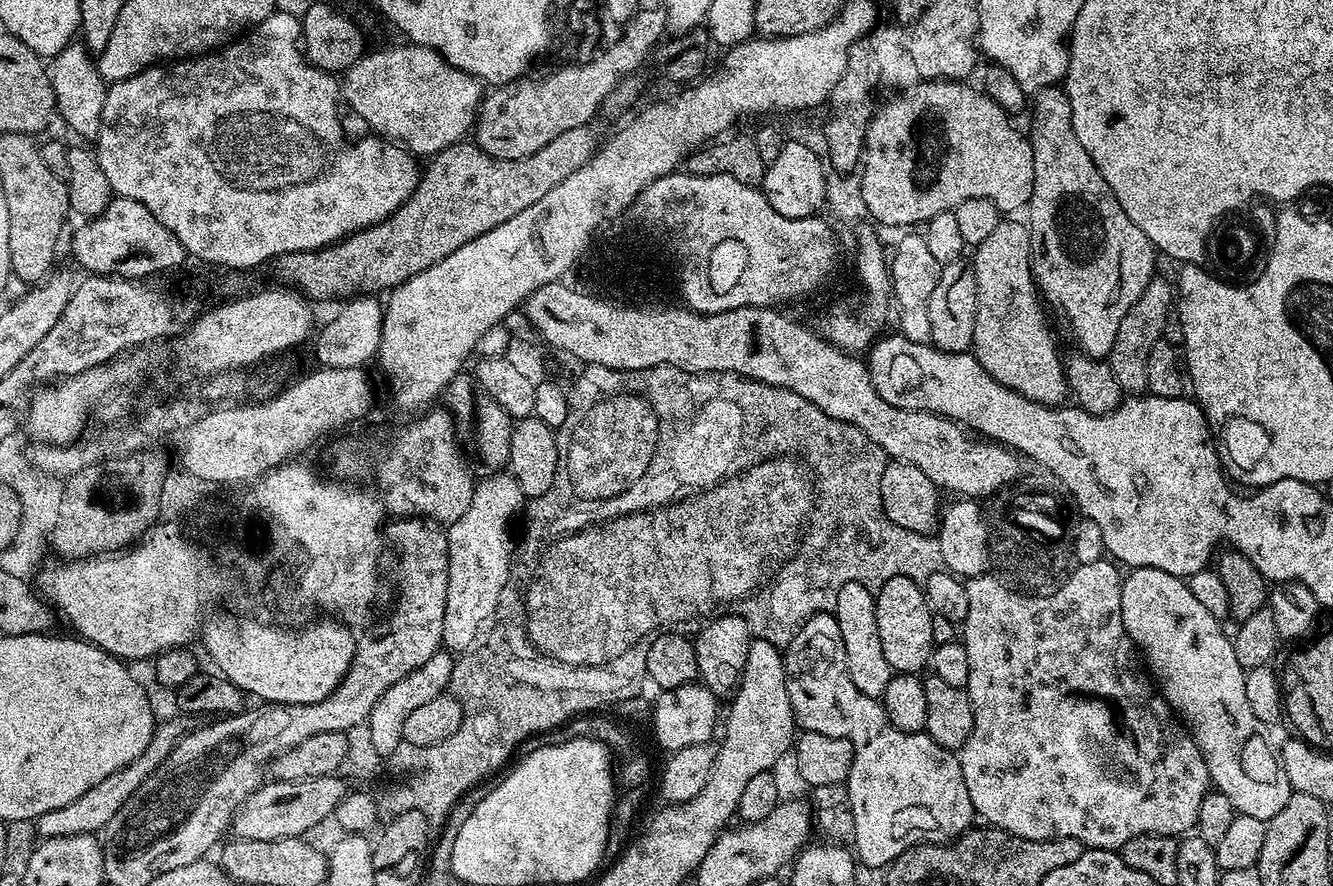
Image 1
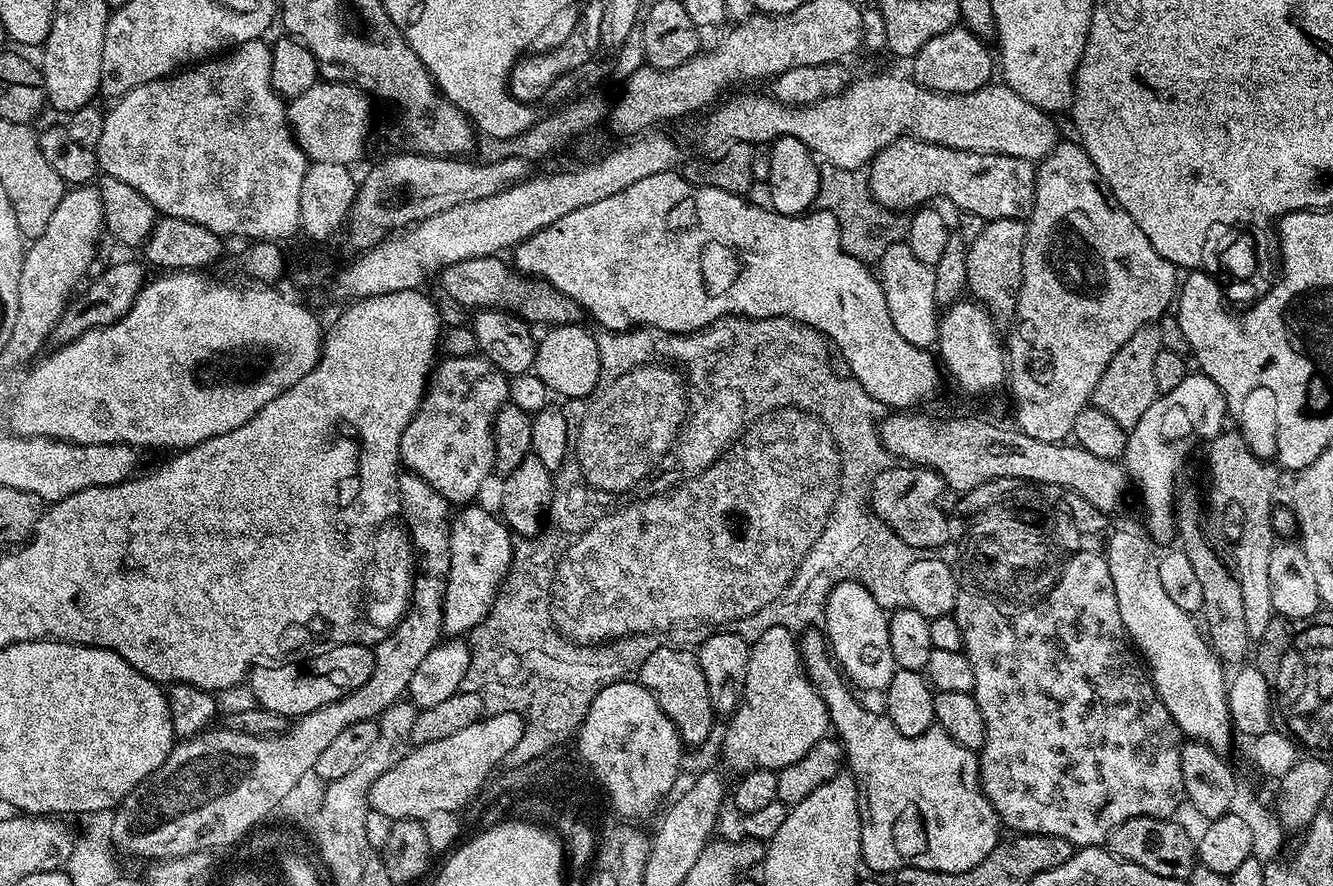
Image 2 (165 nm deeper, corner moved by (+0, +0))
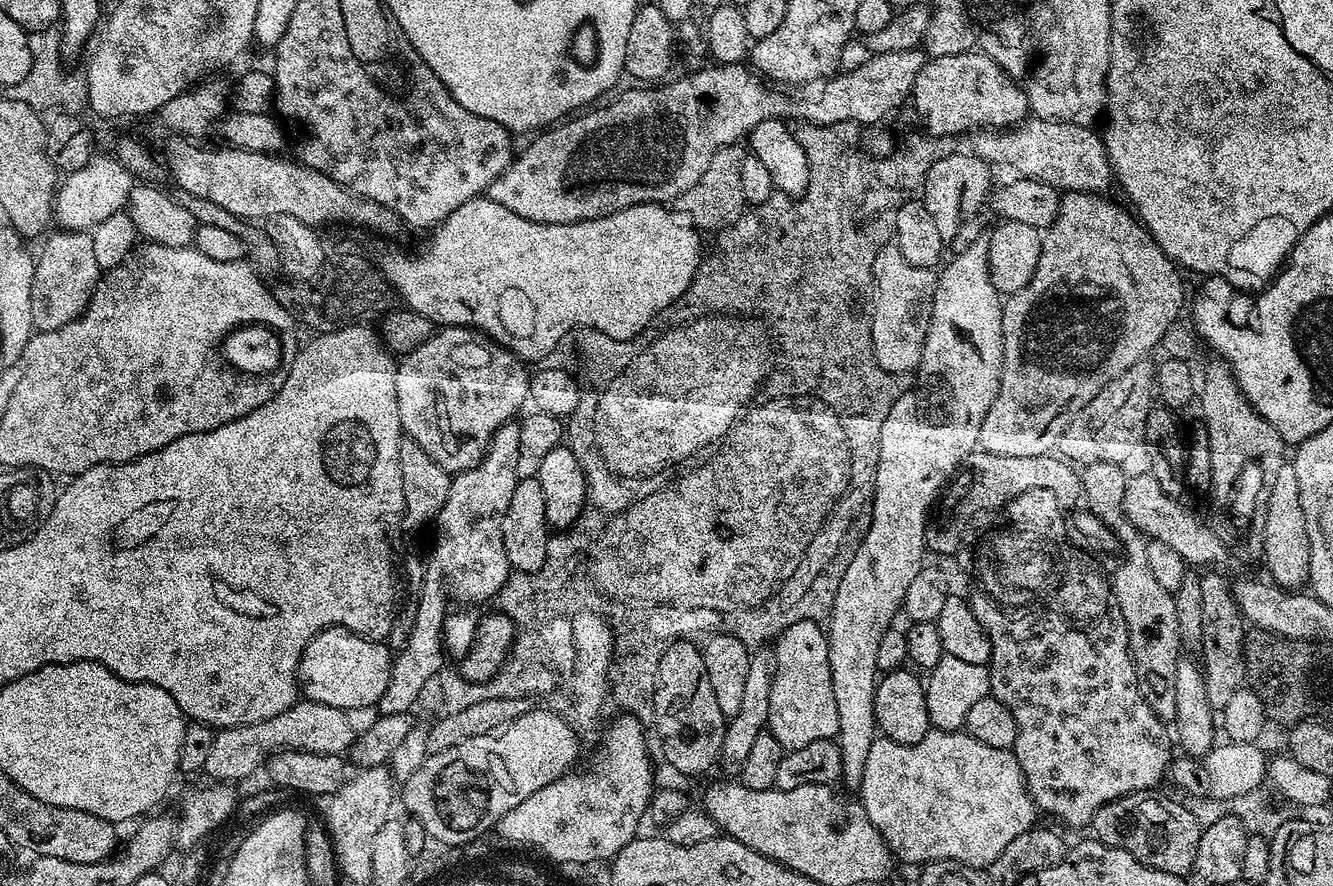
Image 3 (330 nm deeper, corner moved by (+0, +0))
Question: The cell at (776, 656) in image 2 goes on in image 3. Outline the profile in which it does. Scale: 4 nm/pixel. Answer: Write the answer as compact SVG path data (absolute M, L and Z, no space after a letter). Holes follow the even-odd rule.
M814 620L794 622L794 626L786 626L786 630L780 632L774 647L776 656L768 698L767 731L772 732L786 750L810 746L810 742L833 739L838 730L838 705L834 703L834 686L830 682L830 654L825 629Z

